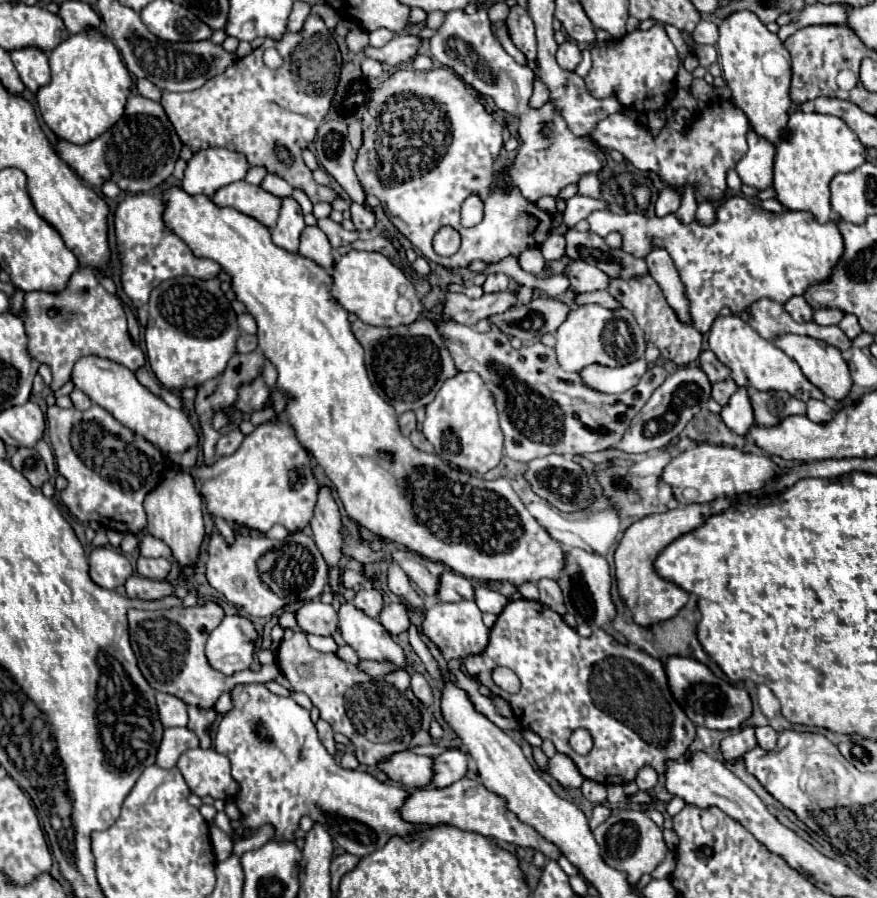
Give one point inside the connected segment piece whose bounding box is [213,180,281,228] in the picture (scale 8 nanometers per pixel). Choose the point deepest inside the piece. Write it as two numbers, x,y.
252,200

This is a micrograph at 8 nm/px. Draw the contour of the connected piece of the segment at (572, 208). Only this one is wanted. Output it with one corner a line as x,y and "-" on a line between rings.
575,194
567,200
567,208
563,212
563,220
565,224
571,228
575,226
579,220
587,218
593,210
599,210
599,208
605,208
607,204
601,202
601,200
595,200
595,198
587,198
587,196
581,196
581,194

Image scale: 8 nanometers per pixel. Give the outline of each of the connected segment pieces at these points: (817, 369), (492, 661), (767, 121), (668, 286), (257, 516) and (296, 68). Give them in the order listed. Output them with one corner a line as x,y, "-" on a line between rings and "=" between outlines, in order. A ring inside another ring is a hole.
779,334
779,336
773,338
773,344
777,348
781,348
789,358
793,358
801,366
807,380
811,384
815,384
825,396
841,400
841,398
845,398
849,394
849,388
853,386
853,380
851,380
847,362
843,360
843,356
841,356
841,352
837,348
827,346
827,342
819,342
817,338
799,336
799,334
=
511,600
501,616
497,618
495,626
491,628
489,644
479,654
467,654
463,658
463,664
471,676
479,676
479,680
493,692
499,694
509,706
513,708
515,718
521,722
523,728
533,730
543,740
551,740
557,748
557,752
567,754
579,772
593,782
599,784
625,784
633,780
645,764
653,766
659,774
665,772
665,760
677,760
685,754
691,740
695,738
695,724
685,716
681,706
673,700
667,676
663,670
663,664
655,660
653,656
633,648
623,646
615,638
611,638
605,630
593,628
593,634
589,638
579,636
571,626
563,622
563,618
551,610
549,606
543,606
537,600
-
495,666
507,666
511,668
519,680
521,690
517,694
503,692
491,678
491,670
-
619,714
627,716
627,722
619,718
-
575,728
587,728
593,738
593,750
587,756
579,756
569,746
569,736
=
739,10
739,12
733,12
727,18
723,18
723,22
719,24
719,40
715,44
715,50
719,54
719,64
723,70
721,76
733,94
735,106
739,106
747,114
749,124
757,134
761,134
763,138
767,138
775,144
781,138
781,130
787,126
789,106
791,106
791,98
789,98
791,58
789,58
787,48
777,38
777,34
767,30
767,26
757,18
757,14
751,14
749,10
=
653,246
653,250
647,254
645,262
649,266
649,274
659,282
661,290
667,296
667,302
677,312
679,320
689,322
689,302
683,294
685,288
679,280
679,274
677,274
675,264
671,262
671,256
667,254
667,250
663,250
661,246
=
269,420
261,426
257,426
251,434
247,434
243,444
231,456
219,456
219,458
215,458
213,464
193,466
189,470
189,474
195,480
197,492
205,498
207,512
213,520
223,518
229,524
239,524
239,526
245,526
245,528
257,530
257,532
267,532
273,524
281,524
289,532
303,530
311,520
313,506
317,500
317,488
319,488
319,484
311,472
307,450
295,438
293,428
289,424
281,424
275,420
=
309,14
301,32
287,32
281,40
265,38
263,46
253,50
249,56
239,58
223,74
207,80
193,92
163,90
161,104
181,142
191,146
193,152
205,146
223,146
243,152
251,166
265,166
269,172
283,176
293,188
305,190
313,204
323,200
333,202
335,192
313,180
311,170
301,158
301,150
313,142
319,120
329,110
329,102
339,80
339,68
341,52
337,42
321,16
-
271,46
285,58
285,66
277,72
263,64
263,50
-
277,146
283,146
293,154
291,164
277,158

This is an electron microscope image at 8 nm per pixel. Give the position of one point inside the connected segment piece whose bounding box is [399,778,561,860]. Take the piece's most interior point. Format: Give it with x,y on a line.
468,805

